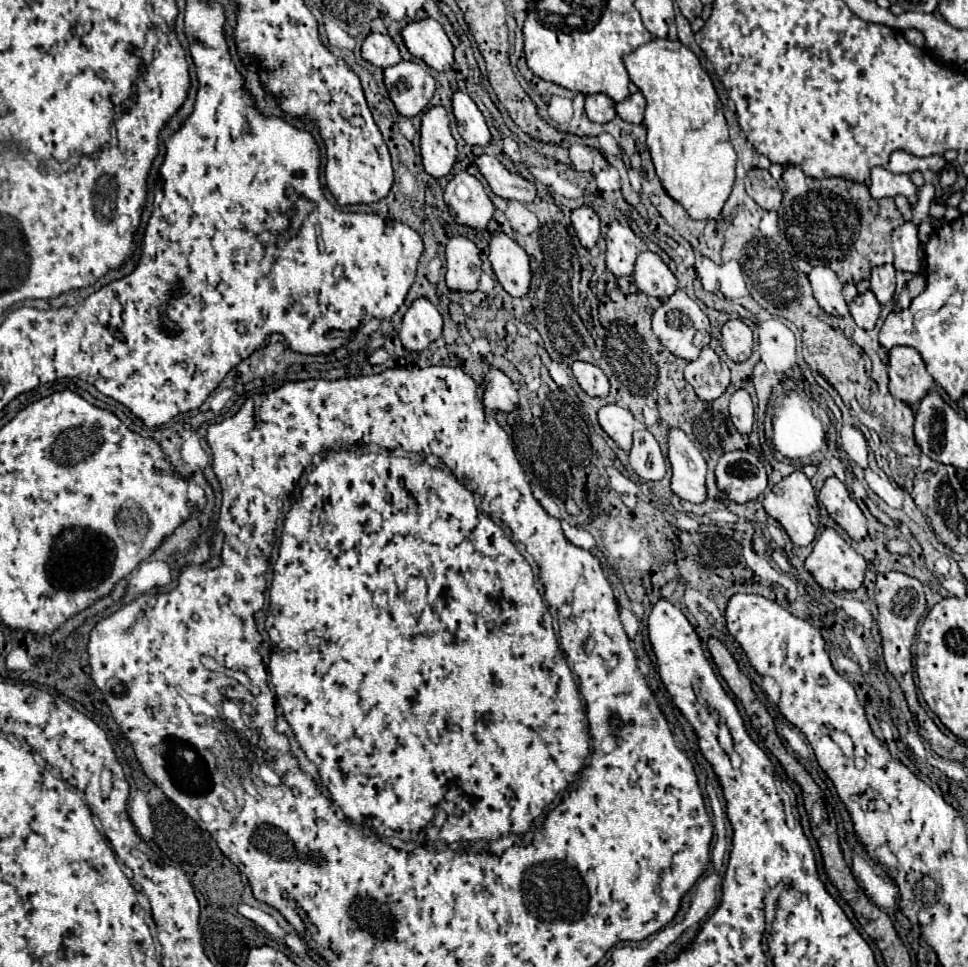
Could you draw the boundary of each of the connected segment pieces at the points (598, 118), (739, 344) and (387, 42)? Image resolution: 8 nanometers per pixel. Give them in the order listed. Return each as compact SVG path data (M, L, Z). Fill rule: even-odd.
M606 94L586 96L586 116L588 116L592 122L598 122L598 124L610 122L610 120L616 118L614 102L612 102Z
M738 318L728 320L722 328L720 344L722 344L722 348L724 348L724 352L728 354L730 360L744 362L752 354L752 346L754 346L752 330Z
M380 32L366 36L366 40L362 42L362 58L378 68L388 68L402 60L394 40Z

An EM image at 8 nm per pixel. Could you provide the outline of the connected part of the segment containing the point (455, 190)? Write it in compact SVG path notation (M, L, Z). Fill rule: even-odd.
M458 172L444 190L444 202L458 224L472 228L486 228L494 214L494 204L490 202L484 186L468 172Z

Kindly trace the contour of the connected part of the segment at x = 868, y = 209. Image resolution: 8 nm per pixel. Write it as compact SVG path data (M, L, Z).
M786 166L780 188L784 194L778 208L780 230L798 258L834 270L842 284L858 284L870 278L872 268L892 262L890 236L904 224L894 198L874 200L864 184L846 178L814 180L798 166Z

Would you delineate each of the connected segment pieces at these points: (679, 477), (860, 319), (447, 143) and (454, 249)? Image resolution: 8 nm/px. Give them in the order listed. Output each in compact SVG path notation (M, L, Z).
M680 428L668 430L668 462L672 468L674 494L688 502L704 502L706 462L692 440Z
M868 290L866 294L858 294L854 298L854 302L850 304L850 316L854 318L854 322L864 328L864 330L872 330L876 326L876 320L880 316L880 302L876 300L876 296Z
M442 106L430 108L420 126L420 156L424 170L442 178L456 162L456 140L450 134L450 122Z
M454 236L446 244L446 286L454 292L476 292L482 276L482 260L476 244Z

